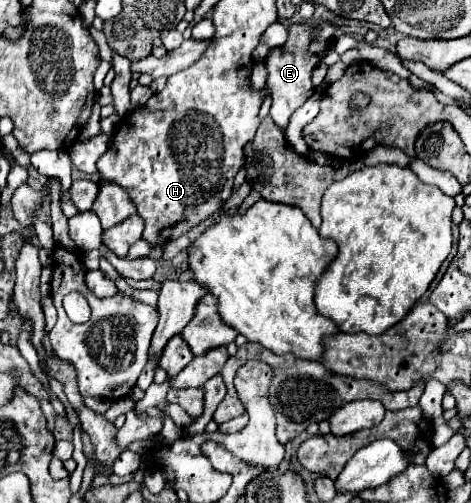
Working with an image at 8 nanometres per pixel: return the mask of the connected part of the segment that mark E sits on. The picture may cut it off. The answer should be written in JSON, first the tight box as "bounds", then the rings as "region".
{"bounds":[265,23,335,129],"region":[[[303,23],[303,25],[289,25],[289,41],[283,47],[275,47],[269,51],[265,67],[269,71],[267,85],[271,89],[273,97],[273,107],[271,107],[271,117],[279,129],[287,129],[291,115],[313,95],[313,85],[311,85],[311,71],[315,65],[325,57],[325,53],[333,45],[333,31],[335,27],[331,23],[321,23],[321,31],[315,27]]]}

